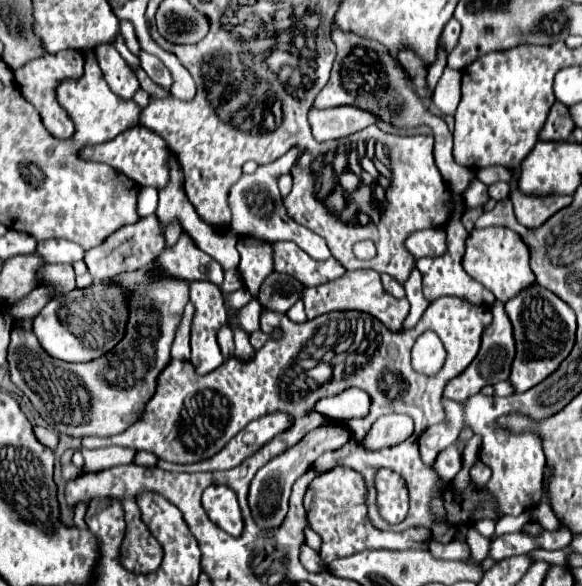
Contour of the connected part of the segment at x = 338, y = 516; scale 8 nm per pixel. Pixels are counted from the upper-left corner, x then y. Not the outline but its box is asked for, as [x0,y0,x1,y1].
[304,467,430,565]

